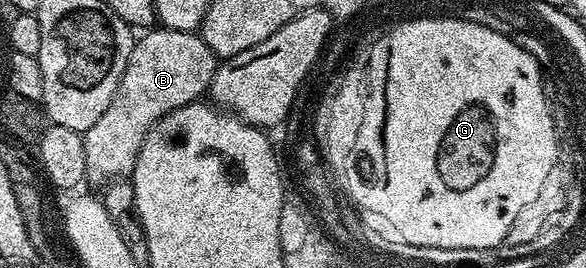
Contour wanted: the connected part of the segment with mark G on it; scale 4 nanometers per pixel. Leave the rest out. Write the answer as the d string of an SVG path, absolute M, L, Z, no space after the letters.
M448 17L444 23L410 23L409 29L394 33L394 59L390 71L390 108L386 132L382 136L386 143L388 163L392 167L392 179L390 186L383 189L383 195L374 195L378 203L370 203L370 207L374 207L370 215L382 218L382 221L393 221L397 226L397 238L413 246L480 250L501 248L520 209L524 209L524 205L529 205L536 193L540 193L548 172L559 162L557 159L560 132L554 126L547 89L543 86L543 68L509 34L473 24L472 21Z

